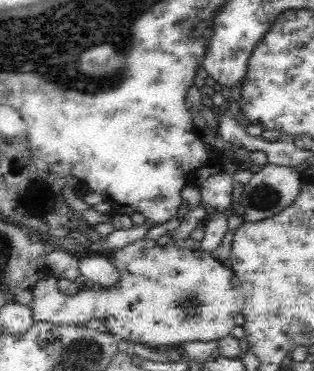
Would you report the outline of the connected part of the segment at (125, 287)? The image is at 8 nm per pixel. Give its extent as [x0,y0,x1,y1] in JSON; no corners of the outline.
[32,240,245,347]

